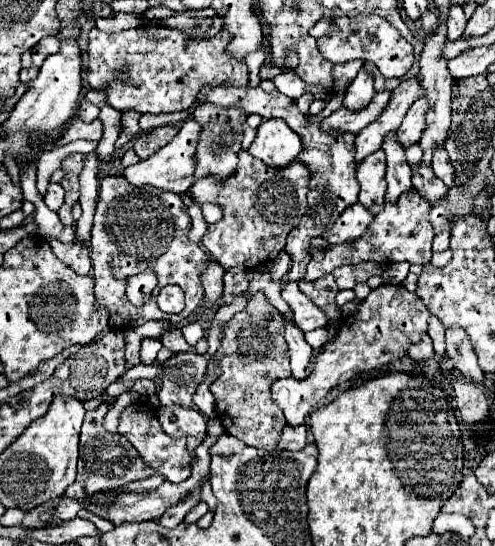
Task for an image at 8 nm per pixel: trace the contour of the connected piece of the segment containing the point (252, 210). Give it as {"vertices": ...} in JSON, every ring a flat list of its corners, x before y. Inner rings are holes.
{"vertices":[[241,149,237,171,225,183,217,185,215,179,205,177,195,181,191,189,191,197,195,201,219,203,225,211,219,223,207,227,201,247,209,251,211,259,223,265,223,269,255,269,273,261,285,247,287,233,291,233,291,229,295,229,295,225,299,225,301,217,307,213,307,185,309,169,299,159,287,165,287,169,267,169,267,165]]}

